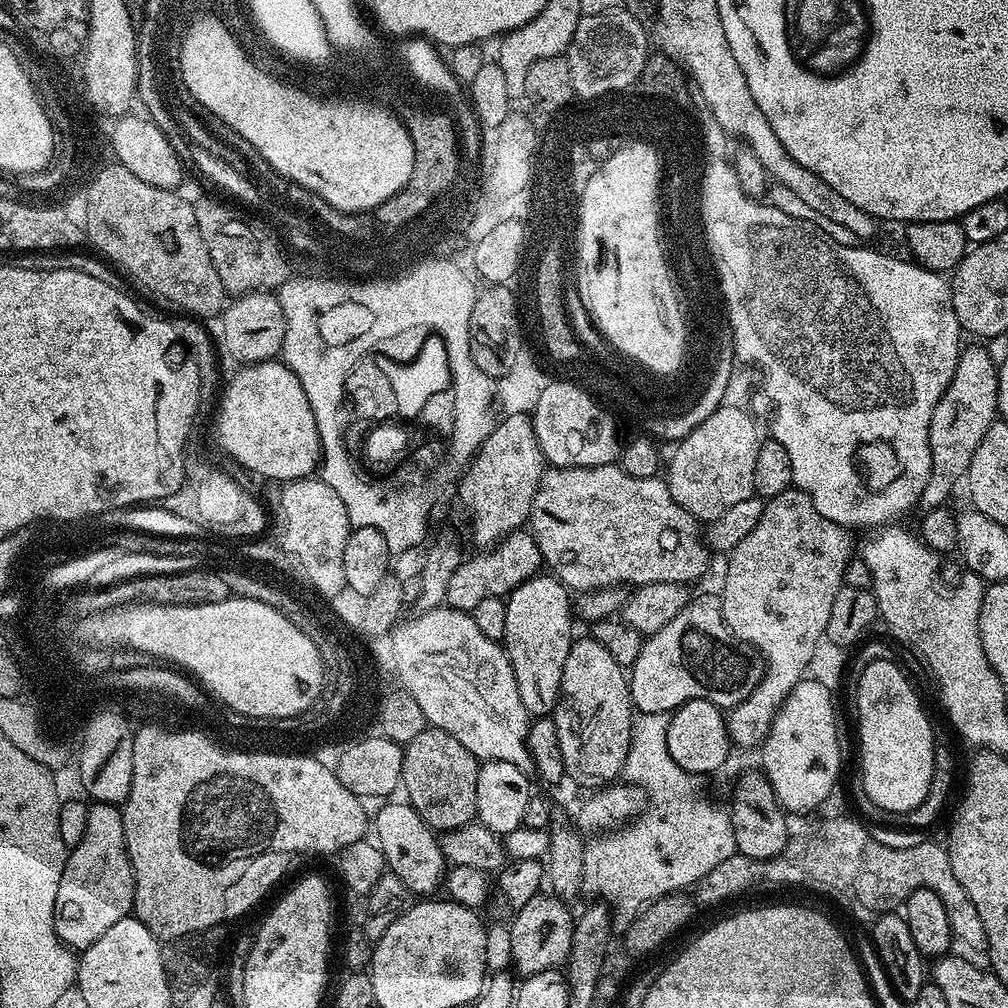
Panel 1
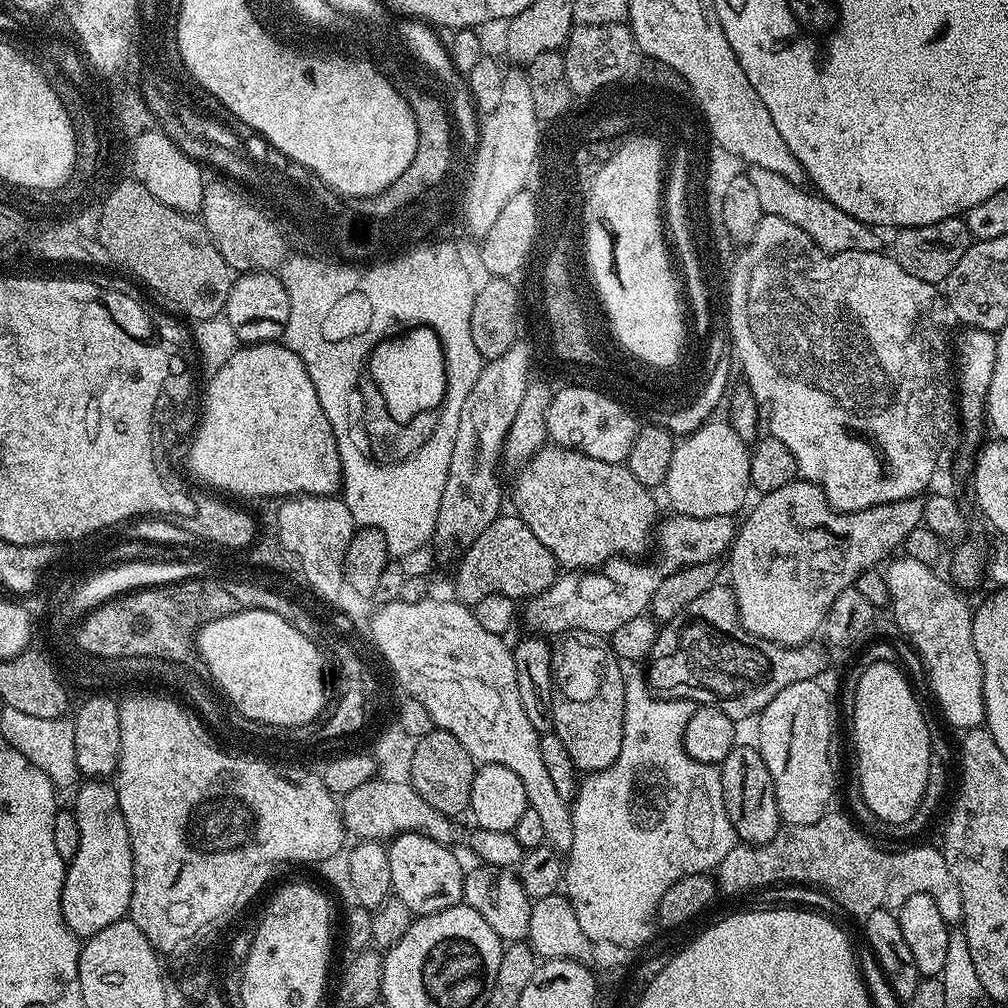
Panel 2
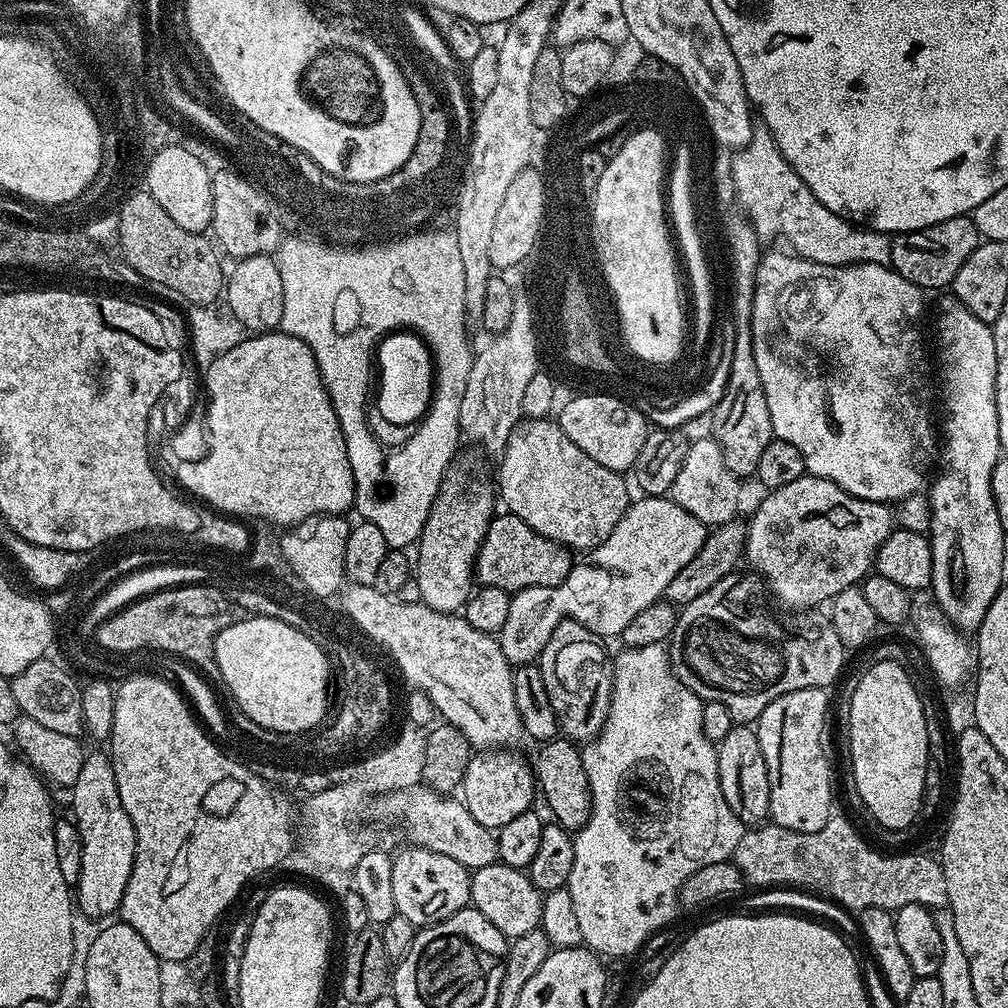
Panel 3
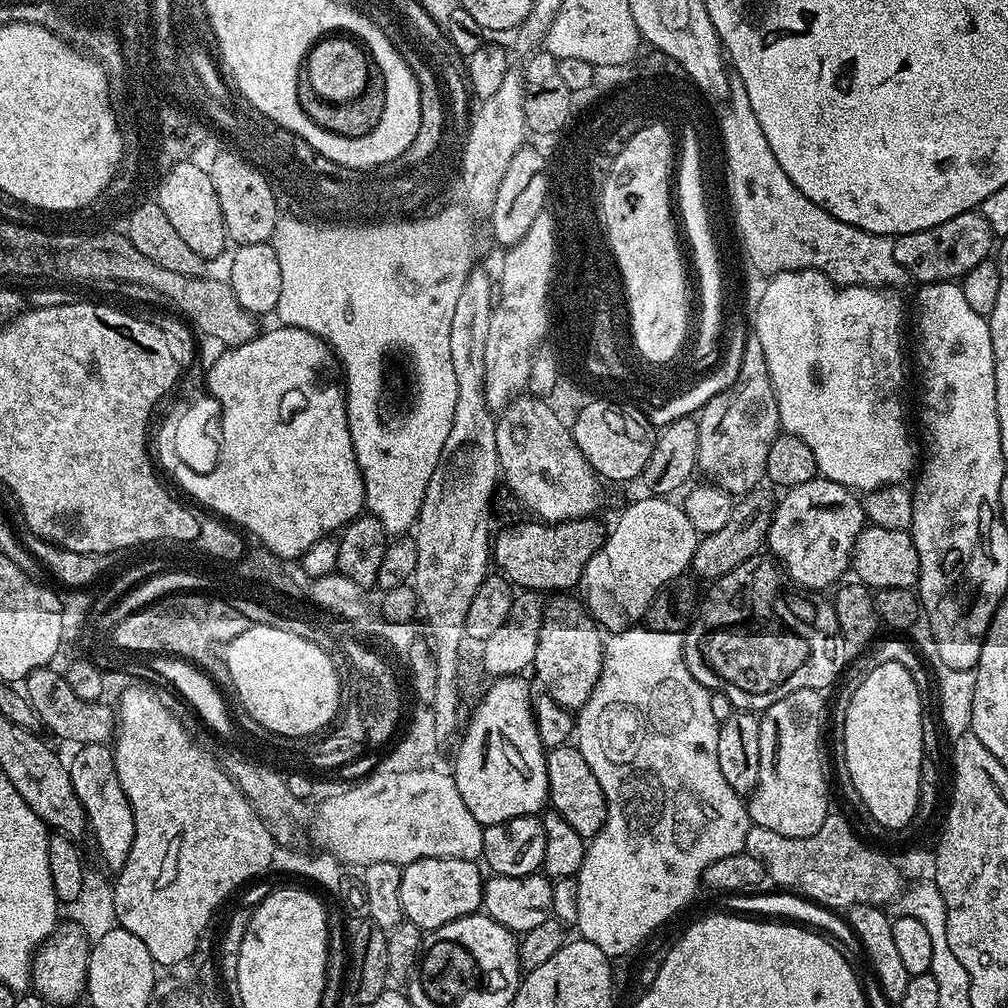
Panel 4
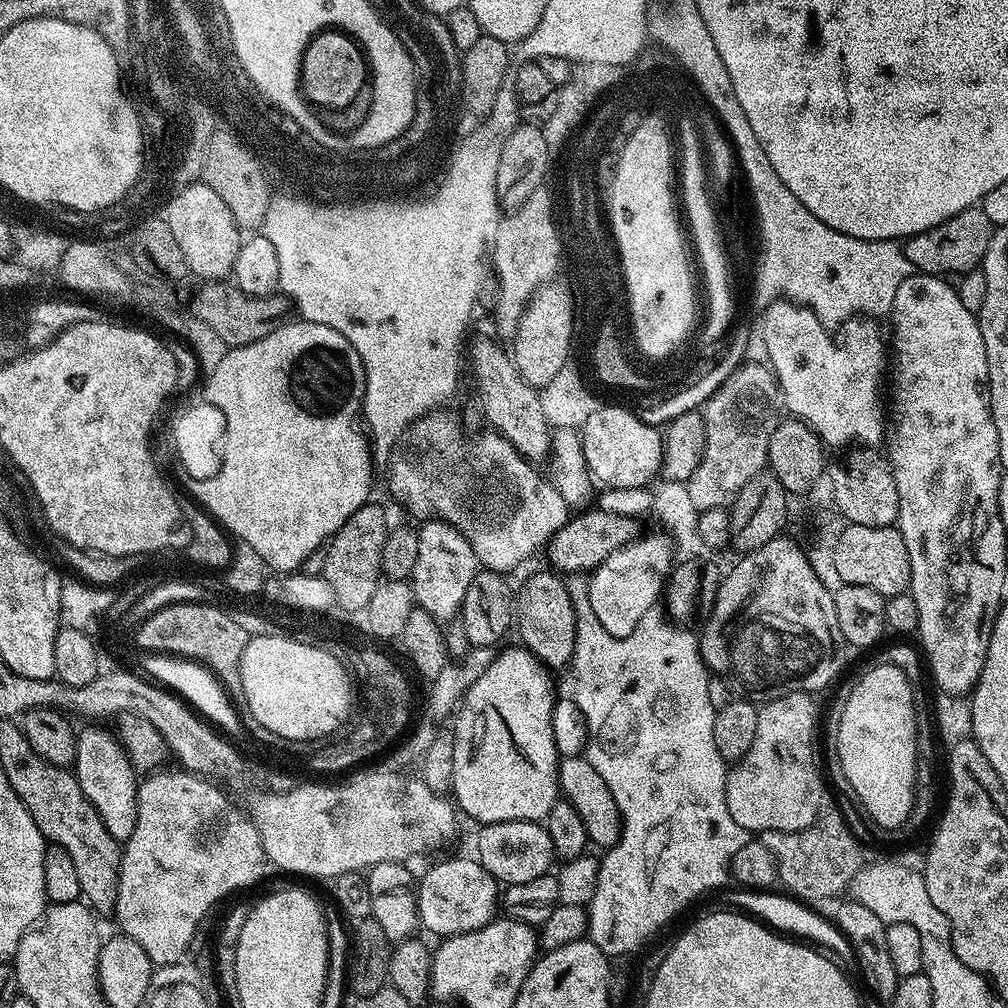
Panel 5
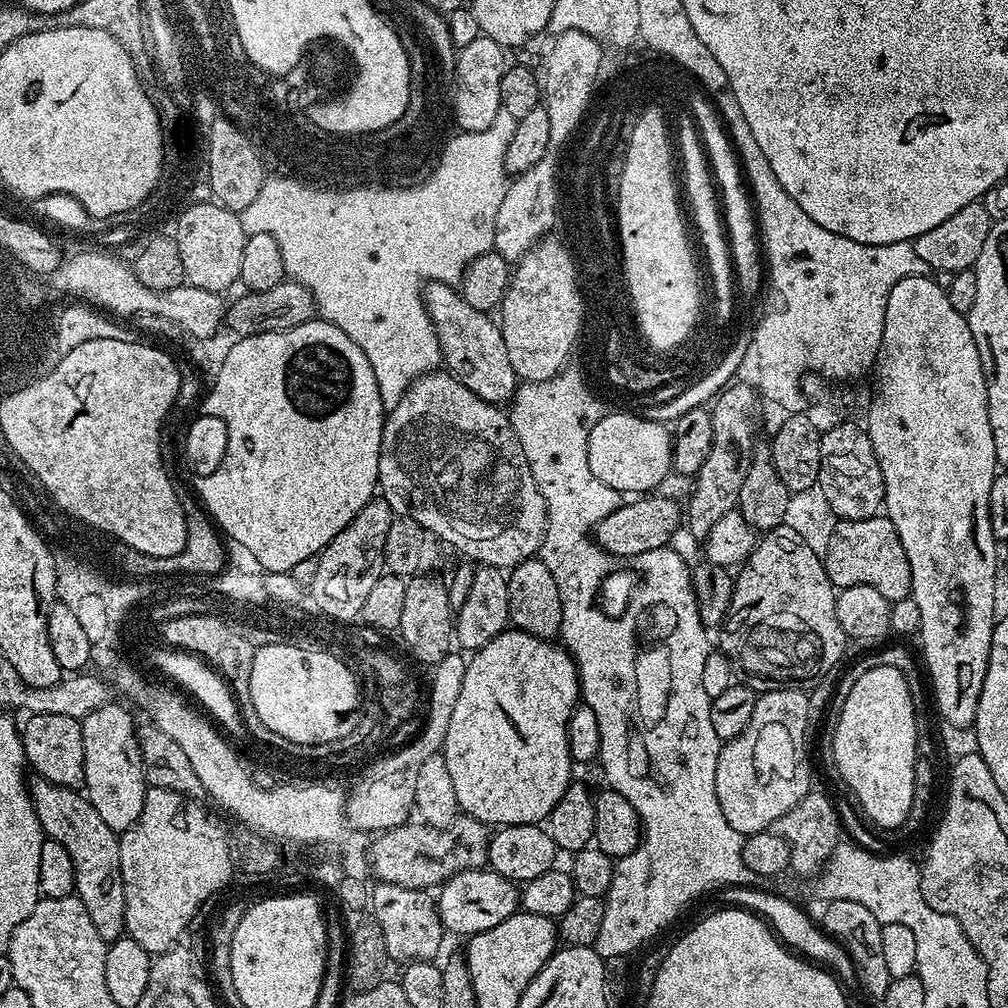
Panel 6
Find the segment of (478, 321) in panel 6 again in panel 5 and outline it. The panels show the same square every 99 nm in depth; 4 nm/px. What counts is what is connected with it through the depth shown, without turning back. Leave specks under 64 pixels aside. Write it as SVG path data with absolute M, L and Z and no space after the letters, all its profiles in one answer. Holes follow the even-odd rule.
M495 339L492 340L476 340L472 344L472 372L476 375L476 388L480 391L478 401L484 409L484 419L495 431L504 436L506 442L510 442L510 446L514 446L514 450L518 450L525 460L537 462L536 460L542 459L543 456L545 459L550 452L550 425L546 404L540 401L541 393L530 387L522 378L511 355L505 349L503 352L495 344Z

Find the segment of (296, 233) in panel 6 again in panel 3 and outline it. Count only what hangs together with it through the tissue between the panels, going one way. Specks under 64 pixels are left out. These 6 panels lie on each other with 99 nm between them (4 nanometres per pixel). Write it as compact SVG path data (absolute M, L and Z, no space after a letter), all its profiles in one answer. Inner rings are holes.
M416 236L416 240L404 240L404 244L392 244L392 248L376 248L376 252L328 252L328 248L316 248L316 239L290 242L285 238L281 241L279 248L276 249L274 259L278 270L282 274L282 294L284 295L282 322L280 323L279 331L290 334L302 342L306 342L306 346L310 346L310 350L318 362L320 377L326 386L330 402L334 406L334 414L338 414L338 426L342 426L342 438L346 438L346 458L350 458L350 470L354 474L354 490L356 491L354 512L360 515L357 517L363 523L373 524L378 526L378 530L382 530L382 538L386 538L389 549L411 549L417 543L417 540L420 539L426 520L430 516L431 507L434 506L435 498L439 494L439 487L442 486L443 478L447 475L449 469L453 467L456 460L454 459L456 447L459 446L460 440L462 441L460 430L462 394L466 390L466 382L470 378L474 348L468 345L468 332L464 329L464 324L466 324L463 302L465 283L463 282L462 259L458 252L458 242L448 243L445 238L438 236ZM376 332L382 332L387 339L408 334L409 337L419 341L425 349L428 349L428 346L436 348L436 356L440 356L434 364L434 387L431 404L427 412L424 413L423 419L415 425L414 431L416 433L397 452L392 452L389 456L384 453L383 446L376 441L376 436L372 433L371 426L368 425L370 405L364 400L364 388L368 388L368 352L372 352L372 344L373 340L376 340Z

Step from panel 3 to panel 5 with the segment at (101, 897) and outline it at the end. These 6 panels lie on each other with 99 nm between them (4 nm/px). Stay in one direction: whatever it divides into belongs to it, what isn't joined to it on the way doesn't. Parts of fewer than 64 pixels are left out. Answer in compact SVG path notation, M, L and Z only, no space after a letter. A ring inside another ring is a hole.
M80 728L76 738L76 762L74 771L82 794L98 810L102 826L118 841L125 841L134 834L134 822L138 822L138 802L136 789L138 773L124 753L119 739L104 728Z

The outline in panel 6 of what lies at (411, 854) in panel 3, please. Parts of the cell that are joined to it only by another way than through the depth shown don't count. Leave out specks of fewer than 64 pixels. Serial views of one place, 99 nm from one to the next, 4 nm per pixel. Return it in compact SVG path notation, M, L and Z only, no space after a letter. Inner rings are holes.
M487 866L468 868L464 872L454 874L454 878L450 878L445 884L439 885L439 892L440 896L435 897L436 912L439 914L441 922L444 923L445 933L452 935L453 932L456 936L464 936L463 938L471 938L480 932L494 930L494 926L498 926L498 922L506 922L506 918L513 916L520 908L520 888L517 881L508 880Z

